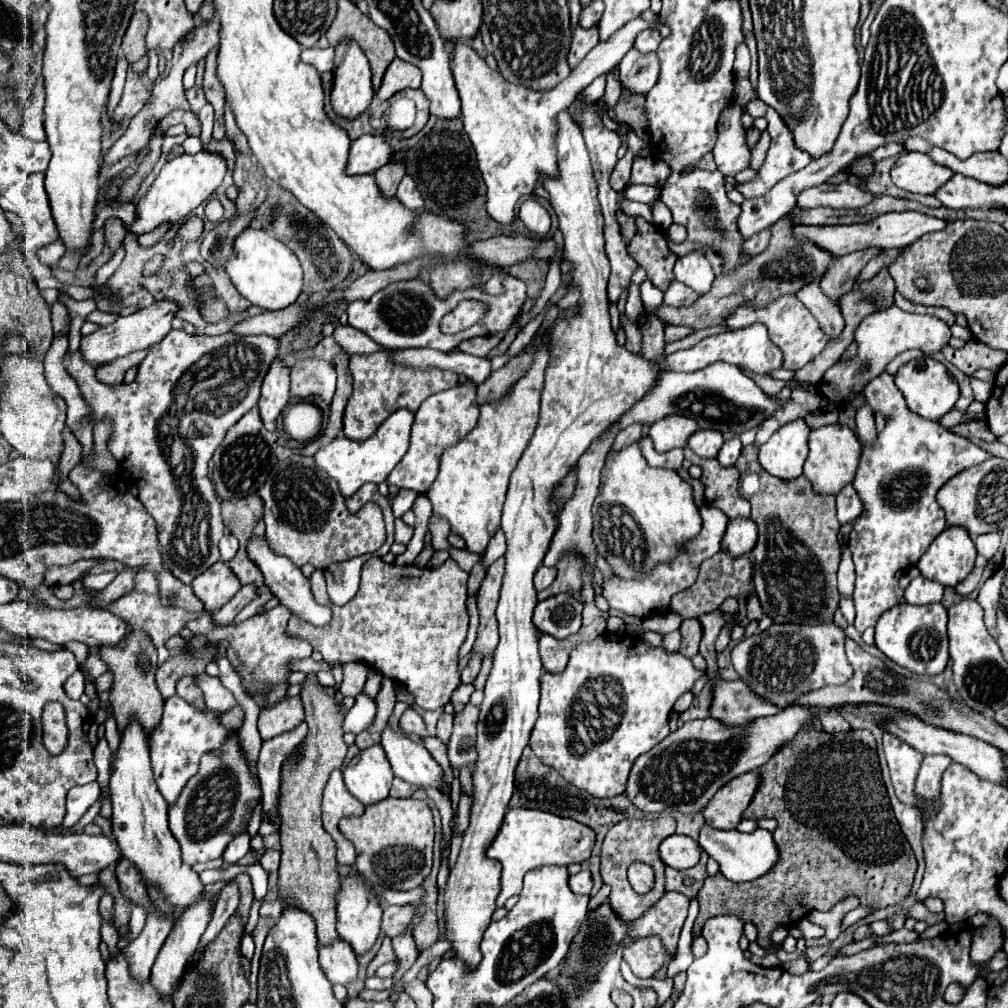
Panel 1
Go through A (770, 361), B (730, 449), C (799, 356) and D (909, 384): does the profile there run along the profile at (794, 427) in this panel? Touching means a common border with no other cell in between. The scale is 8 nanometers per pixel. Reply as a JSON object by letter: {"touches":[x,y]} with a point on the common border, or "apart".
{"A":"apart","B":"apart","C":"apart","D":"apart"}

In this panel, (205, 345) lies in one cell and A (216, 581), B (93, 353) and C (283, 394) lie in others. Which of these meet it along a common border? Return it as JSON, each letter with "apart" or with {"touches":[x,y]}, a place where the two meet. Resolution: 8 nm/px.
{"A":{"touches":[204,571]},"B":{"touches":[85,358]},"C":{"touches":[262,380]}}

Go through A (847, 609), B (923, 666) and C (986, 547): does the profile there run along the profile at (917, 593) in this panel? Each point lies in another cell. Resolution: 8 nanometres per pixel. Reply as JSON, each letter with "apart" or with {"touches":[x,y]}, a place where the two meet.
{"A":"apart","B":{"touches":[920,605]},"C":"apart"}

